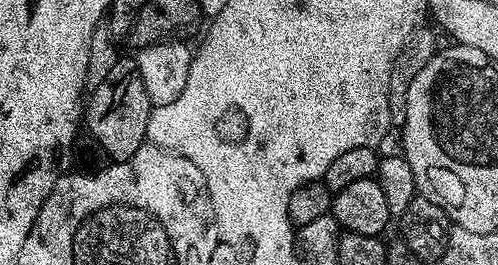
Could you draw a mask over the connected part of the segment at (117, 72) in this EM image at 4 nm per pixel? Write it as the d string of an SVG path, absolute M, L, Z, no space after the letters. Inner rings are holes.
M118 59L107 79L88 94L83 121L86 126L89 124L90 135L101 144L102 151L109 156L108 160L116 163L131 159L131 155L146 144L150 108L147 87L143 87L136 60Z

